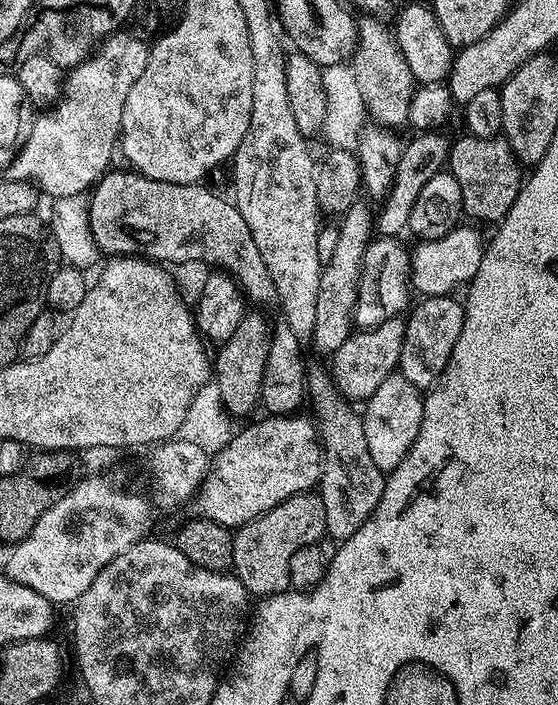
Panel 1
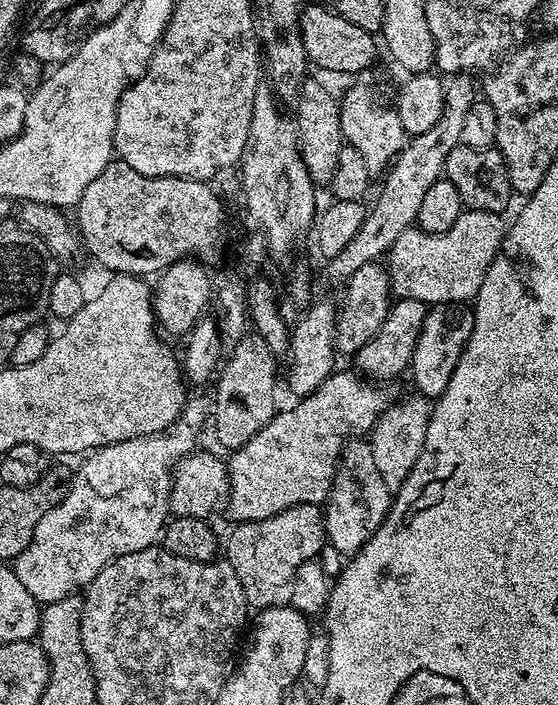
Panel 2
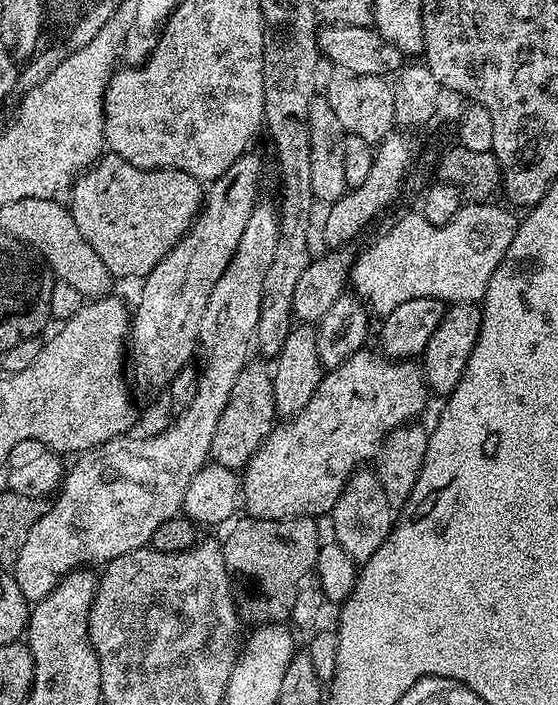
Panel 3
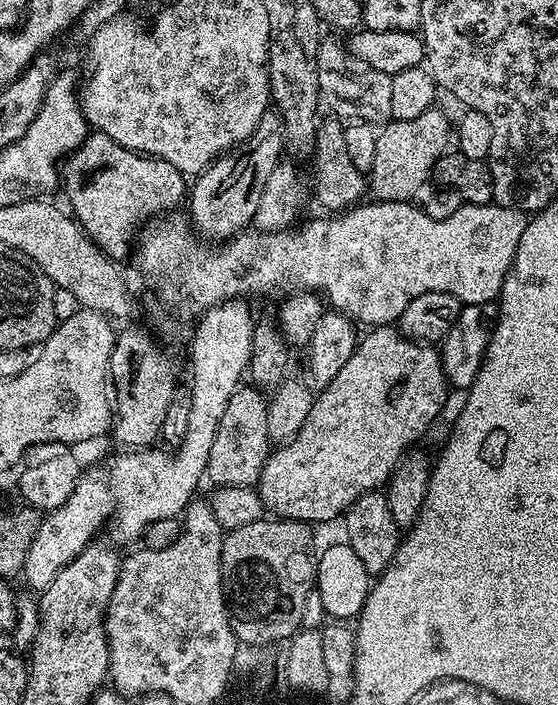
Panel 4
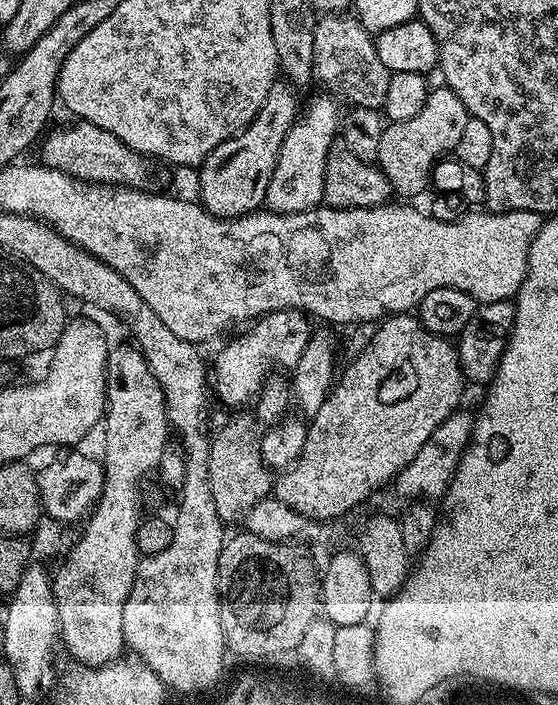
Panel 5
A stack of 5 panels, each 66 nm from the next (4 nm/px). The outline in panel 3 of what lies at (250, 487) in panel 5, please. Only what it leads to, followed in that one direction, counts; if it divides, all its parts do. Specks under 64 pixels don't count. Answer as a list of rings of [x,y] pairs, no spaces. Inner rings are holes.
[[[255,362],[245,364],[234,382],[234,390],[230,390],[230,398],[226,398],[226,410],[222,410],[222,418],[218,418],[218,426],[212,439],[211,459],[233,470],[243,469],[260,449],[264,439],[270,435],[277,420],[269,365]]]

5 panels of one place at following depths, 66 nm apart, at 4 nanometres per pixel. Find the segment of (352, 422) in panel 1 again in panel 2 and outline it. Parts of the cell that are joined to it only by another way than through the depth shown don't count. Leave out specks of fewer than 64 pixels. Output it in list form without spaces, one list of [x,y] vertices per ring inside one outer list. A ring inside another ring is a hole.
[[[360,438],[349,441],[341,453],[331,490],[322,508],[327,543],[342,557],[351,558],[378,530],[378,526],[382,526],[391,504],[392,490],[378,473],[371,445]]]

